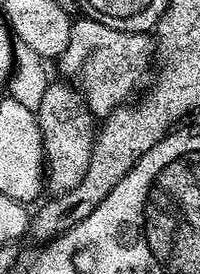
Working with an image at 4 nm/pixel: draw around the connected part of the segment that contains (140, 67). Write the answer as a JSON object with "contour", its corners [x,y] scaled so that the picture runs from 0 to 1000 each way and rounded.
{"contour":[[[405,66],[390,80],[380,69],[350,91],[345,157],[300,204],[295,237],[345,281],[330,288],[395,303],[425,376],[470,420],[520,423],[660,361],[645,354],[665,325],[720,292],[745,255],[745,208],[775,186],[775,153],[740,120],[580,109],[545,95],[540,77],[465,66]]]}

